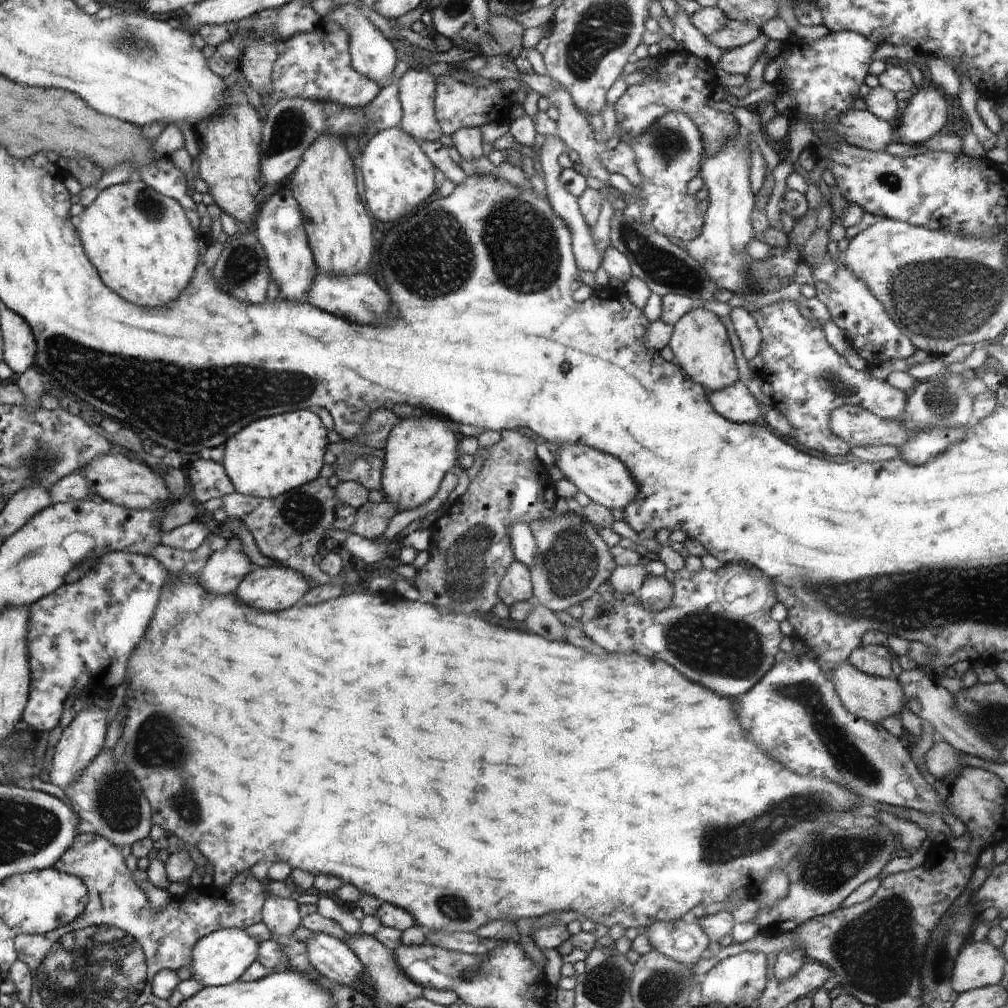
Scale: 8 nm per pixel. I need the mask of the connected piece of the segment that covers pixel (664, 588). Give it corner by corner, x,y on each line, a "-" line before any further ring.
650,574
639,588
638,599
645,609
660,614
671,605
673,585
665,579
665,576
656,578

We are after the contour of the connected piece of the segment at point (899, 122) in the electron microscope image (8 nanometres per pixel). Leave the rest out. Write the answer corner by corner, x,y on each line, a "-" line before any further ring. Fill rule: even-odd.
922,85
918,93
909,98
910,102
901,117
897,117
893,123
895,138
905,145
922,145
938,134
946,124
946,98
944,92
935,85

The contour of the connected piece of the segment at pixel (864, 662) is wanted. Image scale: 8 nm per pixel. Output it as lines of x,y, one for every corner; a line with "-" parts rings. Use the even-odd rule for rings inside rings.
860,644
849,656
848,662
863,673
888,679
892,677
893,656
886,645

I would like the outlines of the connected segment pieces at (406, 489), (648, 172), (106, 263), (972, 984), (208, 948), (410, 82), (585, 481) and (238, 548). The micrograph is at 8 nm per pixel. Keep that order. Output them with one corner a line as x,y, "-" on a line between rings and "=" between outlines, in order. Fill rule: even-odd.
430,411
399,420
390,429
383,448
381,485
385,500
393,504
398,513
426,504
440,488
444,475
458,470
460,451
455,430
450,420
=
667,112
656,121
656,124
642,133
642,136
635,138
631,147
635,152
637,167
643,176
641,191
638,196
644,202
641,220
668,238
674,236
685,243
696,238
700,234
702,225
704,225
704,213
700,213
695,196
690,196
686,192
688,182
694,176
699,176
704,159
702,137
696,125
684,113
=
131,179
103,189
79,217
78,236
81,236
86,256
94,260
94,268
98,268
104,283
132,304
170,306
192,280
200,256
192,223
177,200
164,196
142,179
=
988,941
966,942
953,964
952,988
957,993
988,985
998,985
1002,978
1006,960
1001,949
=
221,929
202,938
194,946
192,964
188,966
190,976
204,987
219,987
237,982
244,971
258,960
260,944
243,929
=
409,68
398,80
403,115
400,128
419,142
438,141
443,132
435,115
436,77
=
580,443
558,445
556,454
555,464
564,474
563,478
570,480
580,492
584,492
595,503
610,510
612,508
623,510
640,496
637,484
629,470
615,456
=
227,537
225,548
212,551
211,555
197,570
199,583
212,594
234,594
244,577
252,572
254,563
243,551
241,540

